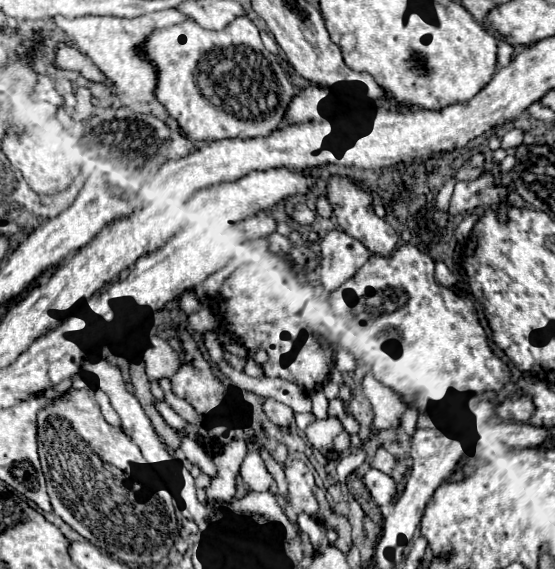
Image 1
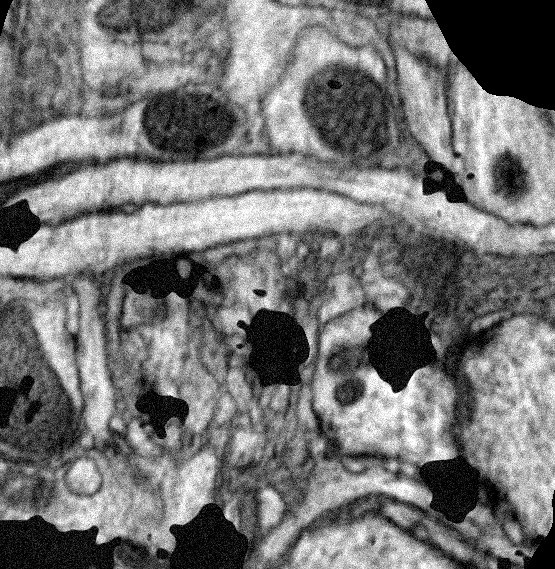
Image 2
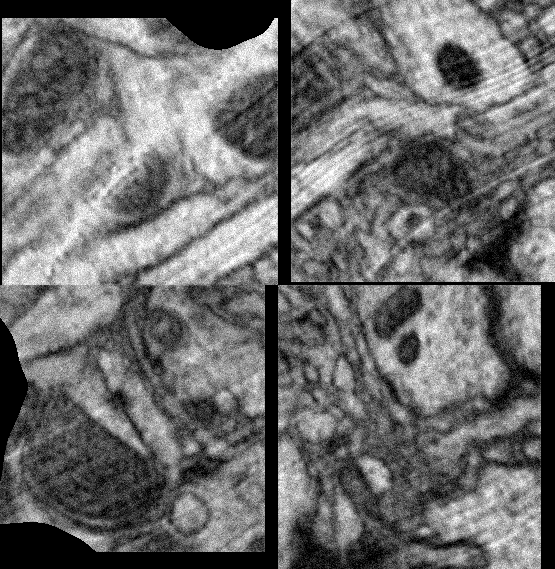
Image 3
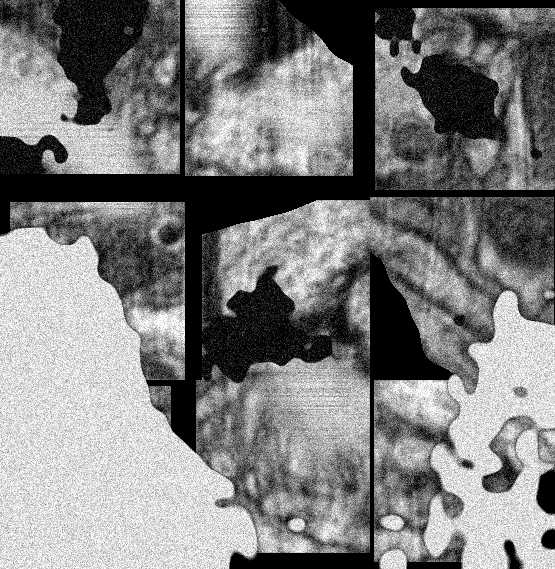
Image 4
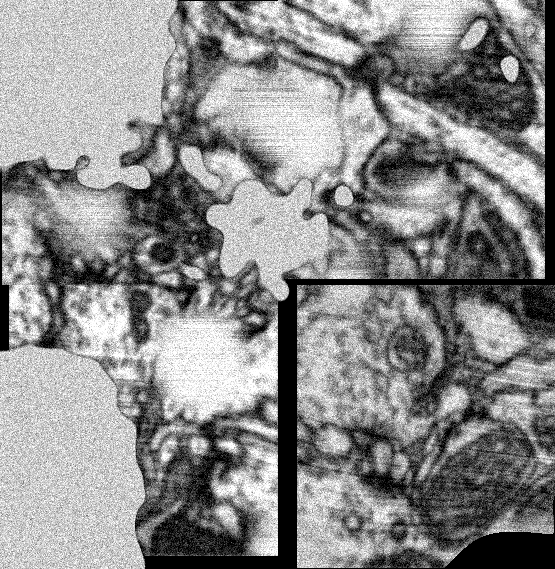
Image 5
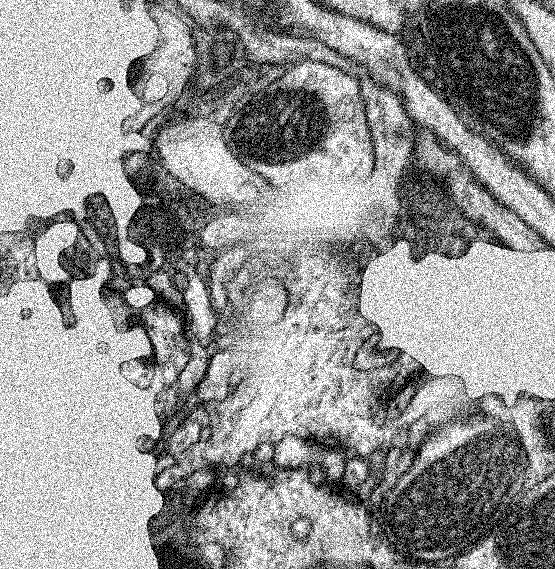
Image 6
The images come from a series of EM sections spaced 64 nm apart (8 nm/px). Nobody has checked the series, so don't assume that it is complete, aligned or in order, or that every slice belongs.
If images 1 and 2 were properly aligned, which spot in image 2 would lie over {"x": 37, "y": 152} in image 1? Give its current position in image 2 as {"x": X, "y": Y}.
{"x": 106, "y": 49}

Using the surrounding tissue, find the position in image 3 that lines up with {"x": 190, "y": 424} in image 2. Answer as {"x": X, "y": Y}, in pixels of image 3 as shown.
{"x": 256, "y": 409}

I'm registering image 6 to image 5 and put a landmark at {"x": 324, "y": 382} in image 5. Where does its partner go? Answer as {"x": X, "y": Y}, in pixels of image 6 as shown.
{"x": 291, "y": 397}

